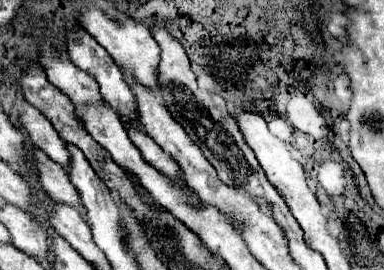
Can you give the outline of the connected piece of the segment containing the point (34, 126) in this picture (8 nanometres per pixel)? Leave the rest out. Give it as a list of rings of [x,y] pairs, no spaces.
[[[33,105],[23,107],[19,123],[29,131],[31,141],[37,149],[47,153],[47,157],[53,159],[55,163],[59,163],[61,167],[69,165],[69,151],[65,149],[65,143],[61,141],[59,133],[53,129],[53,125],[41,113],[37,113],[37,109]]]

